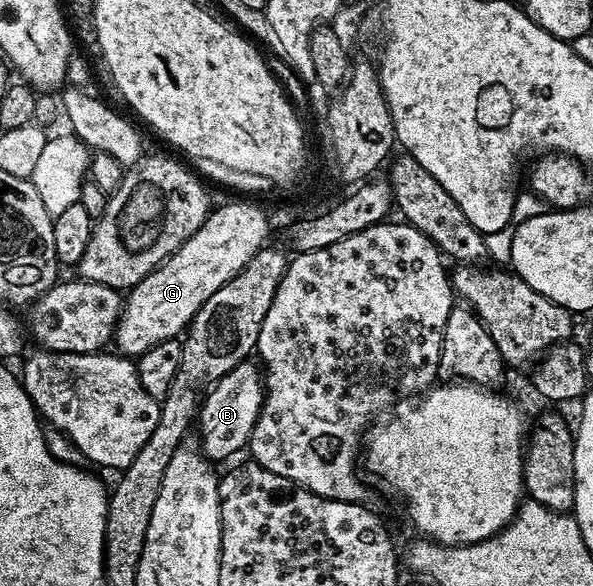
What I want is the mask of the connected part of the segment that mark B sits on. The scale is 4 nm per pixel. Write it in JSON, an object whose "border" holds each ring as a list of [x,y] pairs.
{"border":[[[250,359],[241,361],[236,367],[232,367],[232,371],[228,371],[228,375],[209,386],[208,392],[201,398],[196,421],[197,424],[202,424],[200,448],[211,462],[219,463],[225,457],[230,457],[241,449],[243,452],[247,448],[250,431],[262,409],[263,396],[263,370]]]}

